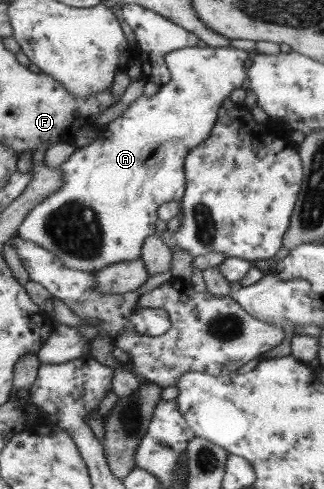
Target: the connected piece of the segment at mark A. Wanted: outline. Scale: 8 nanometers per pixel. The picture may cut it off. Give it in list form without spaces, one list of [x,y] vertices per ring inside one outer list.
[[[199,46],[184,47],[167,53],[165,63],[170,71],[170,80],[160,86],[157,94],[153,96],[145,96],[141,94],[139,98],[135,99],[123,112],[121,116],[113,119],[107,124],[105,133],[99,133],[97,138],[91,144],[79,148],[72,156],[69,157],[61,166],[58,167],[63,176],[63,185],[46,197],[39,205],[36,205],[23,220],[19,226],[18,235],[25,241],[31,241],[35,245],[50,251],[55,258],[59,258],[63,262],[63,266],[69,269],[99,272],[102,268],[114,263],[135,261],[141,258],[142,245],[148,235],[155,234],[155,221],[158,219],[158,209],[162,203],[168,201],[181,201],[184,196],[186,177],[184,176],[184,159],[190,152],[190,149],[197,147],[205,141],[213,126],[215,125],[219,108],[222,106],[223,100],[231,95],[231,91],[241,88],[241,85],[248,77],[247,70],[245,70],[245,61],[253,56],[252,52],[247,52],[233,47],[211,47],[206,46],[200,48]]]

